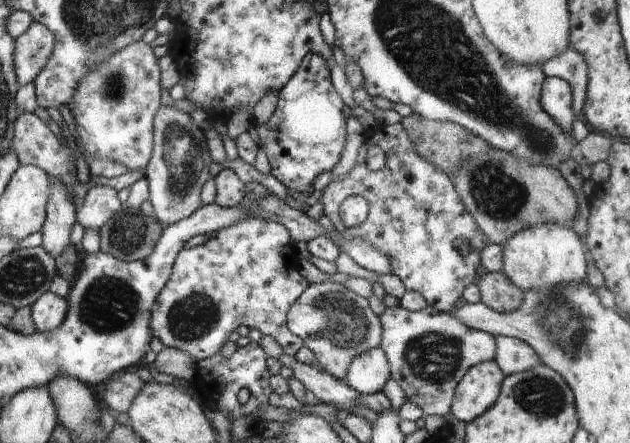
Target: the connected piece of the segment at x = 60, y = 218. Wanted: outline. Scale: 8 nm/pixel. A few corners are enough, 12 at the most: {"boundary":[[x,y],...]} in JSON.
{"boundary":[[50,180],[41,245],[55,258],[70,244],[76,208],[68,188]]}

